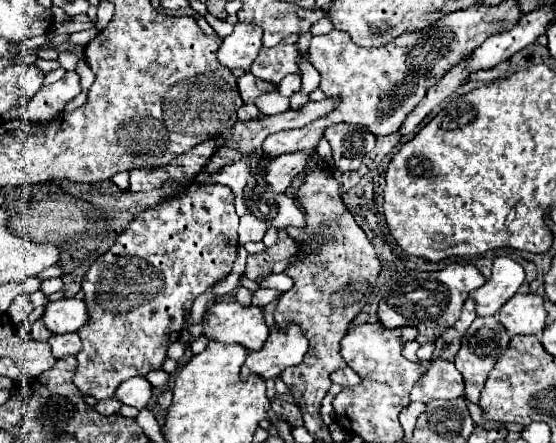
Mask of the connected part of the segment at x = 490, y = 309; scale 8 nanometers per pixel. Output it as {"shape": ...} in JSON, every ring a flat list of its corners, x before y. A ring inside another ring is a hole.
{"shape":[[497,257,493,261,493,275,481,289,469,293,475,301,477,315,495,315,505,301,509,301,525,281,523,267,509,257]]}

